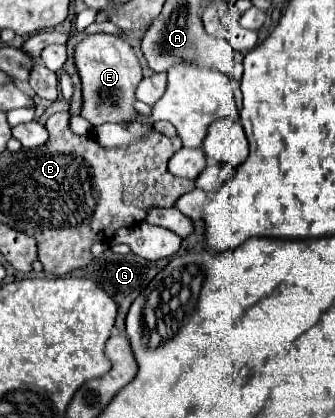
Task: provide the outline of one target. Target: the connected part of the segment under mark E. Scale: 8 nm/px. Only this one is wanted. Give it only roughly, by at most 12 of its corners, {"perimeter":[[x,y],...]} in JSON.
{"perimeter":[[109,33],[87,35],[73,57],[83,119],[129,123],[143,69]]}

